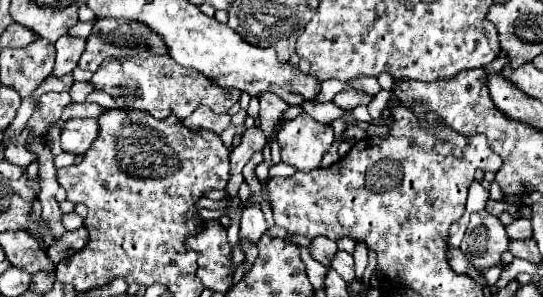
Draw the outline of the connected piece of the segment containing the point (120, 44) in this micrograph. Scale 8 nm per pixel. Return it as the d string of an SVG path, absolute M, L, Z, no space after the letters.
M101 18L99 34L91 34L87 40L87 48L79 60L79 68L95 72L105 60L123 60L123 58L147 58L149 54L169 56L167 46L163 46L163 38L153 30L147 30L143 22L127 22L127 18Z

